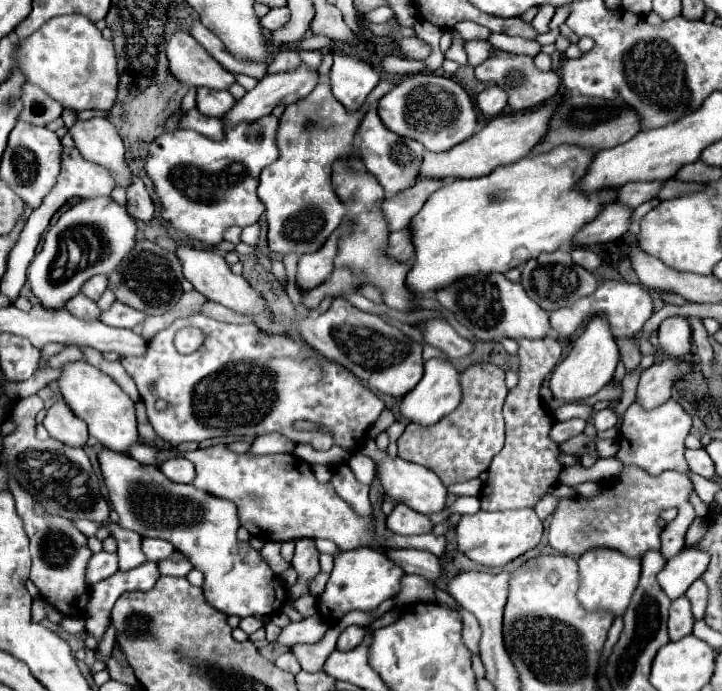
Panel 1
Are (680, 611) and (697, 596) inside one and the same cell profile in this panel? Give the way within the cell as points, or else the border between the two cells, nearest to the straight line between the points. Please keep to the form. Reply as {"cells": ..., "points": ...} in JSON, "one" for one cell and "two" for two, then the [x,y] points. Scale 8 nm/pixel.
{"cells":"two","points":[[684,596],[686,596],[686,599],[688,599],[688,601],[690,601],[691,603],[691,610],[695,620]]}

